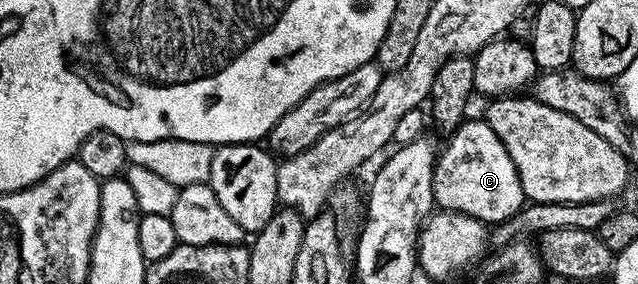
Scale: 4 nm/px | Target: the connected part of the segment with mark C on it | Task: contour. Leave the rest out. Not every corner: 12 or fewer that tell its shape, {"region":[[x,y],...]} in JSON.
{"region":[[483,120],[439,151],[435,205],[485,224],[526,199],[514,160]]}

